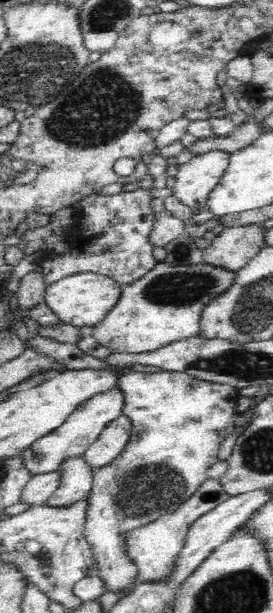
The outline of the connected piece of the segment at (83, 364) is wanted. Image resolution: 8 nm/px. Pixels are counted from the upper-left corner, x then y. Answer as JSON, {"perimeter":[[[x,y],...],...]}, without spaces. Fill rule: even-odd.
{"perimeter":[[[36,336],[29,344],[49,352],[49,354],[69,364],[71,369],[92,369],[93,371],[108,371],[117,386],[127,396],[127,405],[123,414],[131,418],[133,431],[125,449],[107,467],[94,469],[94,481],[91,489],[91,505],[86,515],[85,535],[90,549],[99,567],[99,577],[107,581],[111,591],[125,589],[129,591],[133,587],[133,579],[137,577],[136,570],[126,559],[120,541],[124,531],[129,531],[137,525],[143,525],[147,521],[157,519],[158,513],[171,511],[179,502],[187,499],[203,480],[208,478],[207,469],[219,461],[217,452],[219,443],[229,435],[236,433],[233,425],[236,417],[237,401],[242,396],[240,389],[231,385],[214,383],[196,379],[185,372],[153,371],[144,373],[132,370],[130,366],[118,366],[107,362],[104,358],[98,358],[82,349],[77,344],[59,343],[53,339]]]}

